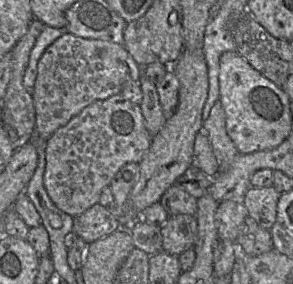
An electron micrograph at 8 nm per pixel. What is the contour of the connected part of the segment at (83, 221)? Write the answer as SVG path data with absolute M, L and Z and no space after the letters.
M95 204L77 217L73 217L73 232L87 244L113 234L120 229L114 211Z

